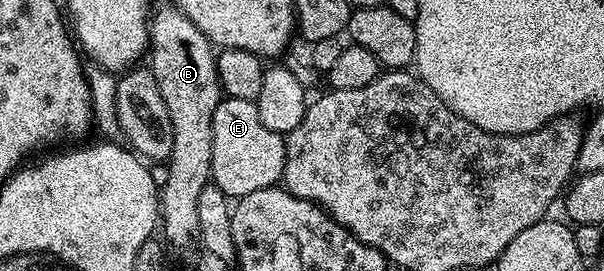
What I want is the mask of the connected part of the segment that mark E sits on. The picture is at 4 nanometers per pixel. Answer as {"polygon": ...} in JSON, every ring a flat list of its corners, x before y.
{"polygon":[[220,98,217,109,213,109,213,161,211,162,211,183,219,187,228,197,257,193,257,189,274,187,283,178,287,144,278,131,268,129,261,122,257,105,249,99]]}

